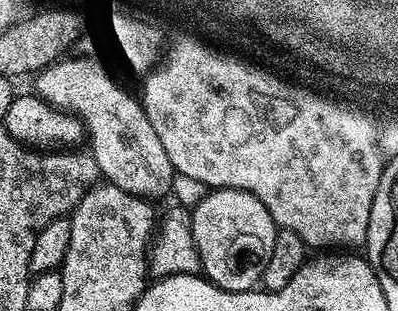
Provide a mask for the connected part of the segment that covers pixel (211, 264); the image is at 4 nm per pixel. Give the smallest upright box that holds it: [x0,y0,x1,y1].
[190,192,280,292]

